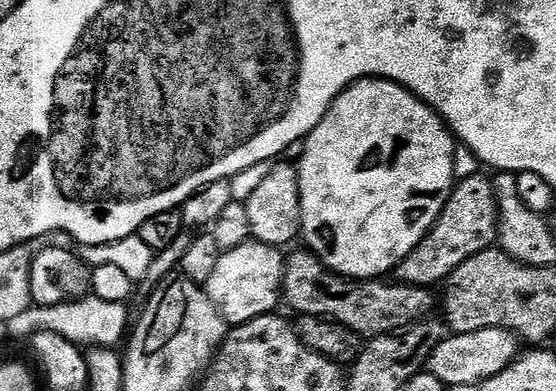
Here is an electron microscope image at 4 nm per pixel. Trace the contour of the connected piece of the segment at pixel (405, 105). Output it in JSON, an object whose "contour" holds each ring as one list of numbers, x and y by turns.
{"contour":[[364,77,361,81,354,81,348,89,343,89,334,103,325,111,321,123,313,127,313,131,302,142,303,154,297,160,299,170,299,194,301,195,301,215,303,224,301,226,302,240,307,240,306,248,314,253,319,261,327,269,339,273,343,277,356,279,379,279,390,274,395,266,400,265,421,243,421,239,435,225,435,220,441,215,445,207,447,197,455,187,454,175,454,151,457,146,456,138,448,129,443,118,430,109,420,97,415,97,408,89,396,83,396,81,385,81,381,77]]}

